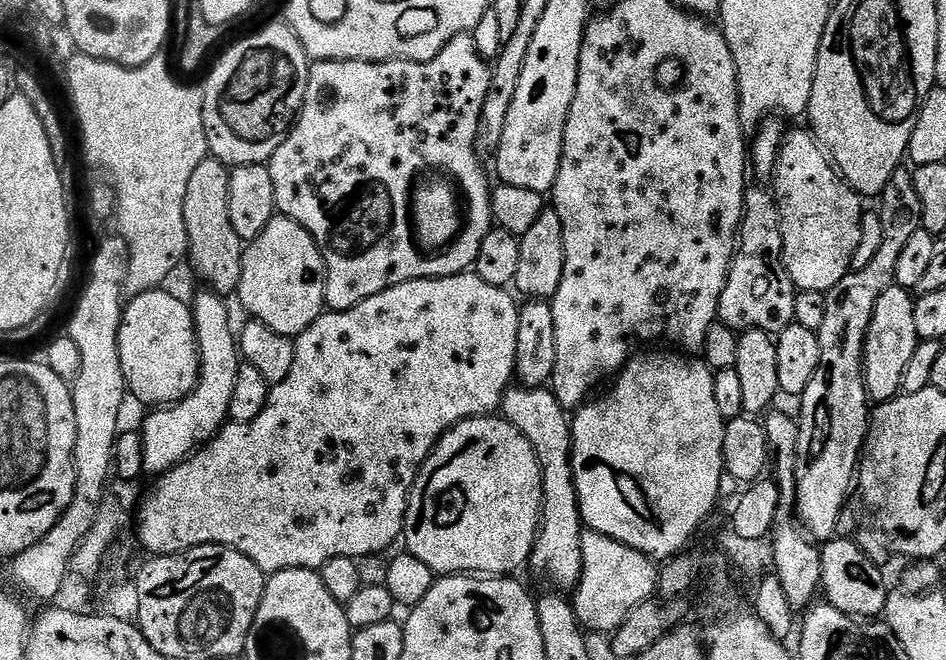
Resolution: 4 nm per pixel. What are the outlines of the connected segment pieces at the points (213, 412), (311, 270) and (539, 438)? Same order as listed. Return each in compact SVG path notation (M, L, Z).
M203 290L196 296L196 301L191 301L192 316L196 320L196 341L200 344L200 381L196 383L196 389L176 404L157 407L144 420L142 435L144 437L144 470L152 478L159 478L165 472L169 472L174 466L178 466L183 460L187 460L193 452L204 447L208 441L220 433L228 420L230 410L230 397L234 394L234 382L238 379L238 370L242 363L238 336L232 332L232 320L228 317L228 308L225 297L217 296L211 290Z
M277 214L260 237L245 247L238 297L251 319L295 338L325 311L325 283L324 259L316 239L289 216Z
M512 386L504 393L502 416L526 437L530 446L534 446L542 474L544 506L540 514L540 531L532 548L531 567L536 567L537 574L545 576L553 589L575 589L582 574L582 534L586 525L580 519L578 490L572 473L572 425L569 413L547 387Z

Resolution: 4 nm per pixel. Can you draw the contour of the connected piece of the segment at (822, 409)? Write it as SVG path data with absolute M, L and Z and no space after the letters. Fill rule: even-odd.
M902 166L890 178L879 197L878 215L882 222L884 237L882 246L878 246L878 254L870 258L870 262L862 270L851 271L826 294L826 319L822 321L820 338L820 357L818 370L814 370L814 378L810 378L810 386L806 386L800 404L798 423L798 446L796 447L796 518L805 532L817 542L827 542L837 535L836 527L840 524L840 515L844 512L844 503L848 500L848 491L853 491L854 481L858 476L858 465L864 447L864 439L868 436L870 419L870 397L864 387L864 337L874 314L874 306L882 294L882 290L893 287L896 282L898 254L906 247L907 240L922 227L920 215L922 206L918 202L918 194L914 190L912 172Z

